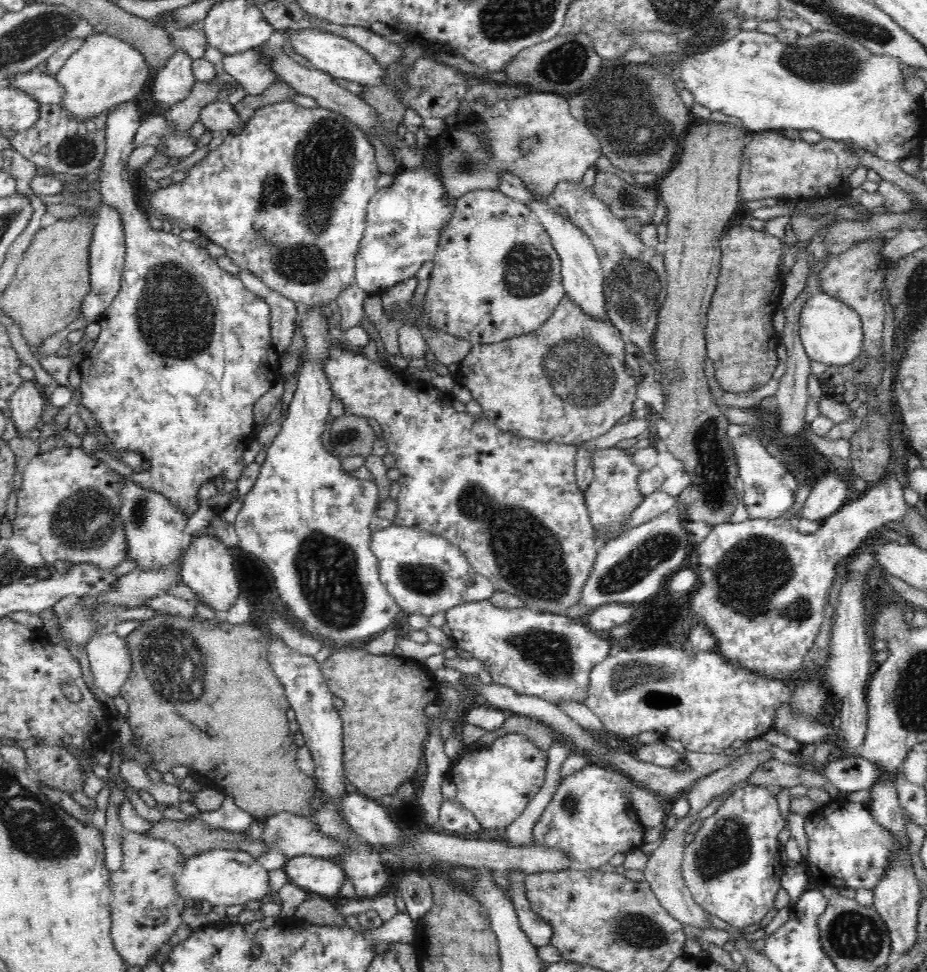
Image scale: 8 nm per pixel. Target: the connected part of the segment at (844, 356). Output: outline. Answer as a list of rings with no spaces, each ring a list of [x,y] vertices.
[[[824,291],[811,294],[801,306],[799,335],[810,360],[826,365],[847,365],[863,353],[864,329],[854,305]]]

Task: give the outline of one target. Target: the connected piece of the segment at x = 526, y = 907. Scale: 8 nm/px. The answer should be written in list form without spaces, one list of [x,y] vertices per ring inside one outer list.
[[[510,872],[510,874],[511,894],[513,894],[515,902],[513,906],[520,922],[520,928],[534,947],[540,948],[540,946],[551,944],[552,929],[548,923],[532,911],[525,894],[525,886],[522,886],[522,881],[520,881],[522,873]]]

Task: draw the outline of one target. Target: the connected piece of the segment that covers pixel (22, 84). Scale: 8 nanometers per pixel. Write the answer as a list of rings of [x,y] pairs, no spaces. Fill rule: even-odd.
[[[35,71],[26,72],[25,74],[16,74],[5,81],[6,86],[20,87],[26,93],[32,94],[40,104],[59,104],[64,102],[66,89],[62,87],[58,79],[46,73]]]

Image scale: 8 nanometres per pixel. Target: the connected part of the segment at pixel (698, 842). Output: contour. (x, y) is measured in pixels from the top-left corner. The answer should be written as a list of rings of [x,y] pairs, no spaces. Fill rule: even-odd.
[[[748,784],[738,788],[718,806],[712,816],[705,818],[694,840],[683,848],[682,876],[694,901],[708,915],[714,915],[728,925],[743,929],[756,925],[775,907],[784,868],[780,862],[778,833],[785,819],[780,813],[774,794],[764,785]]]

